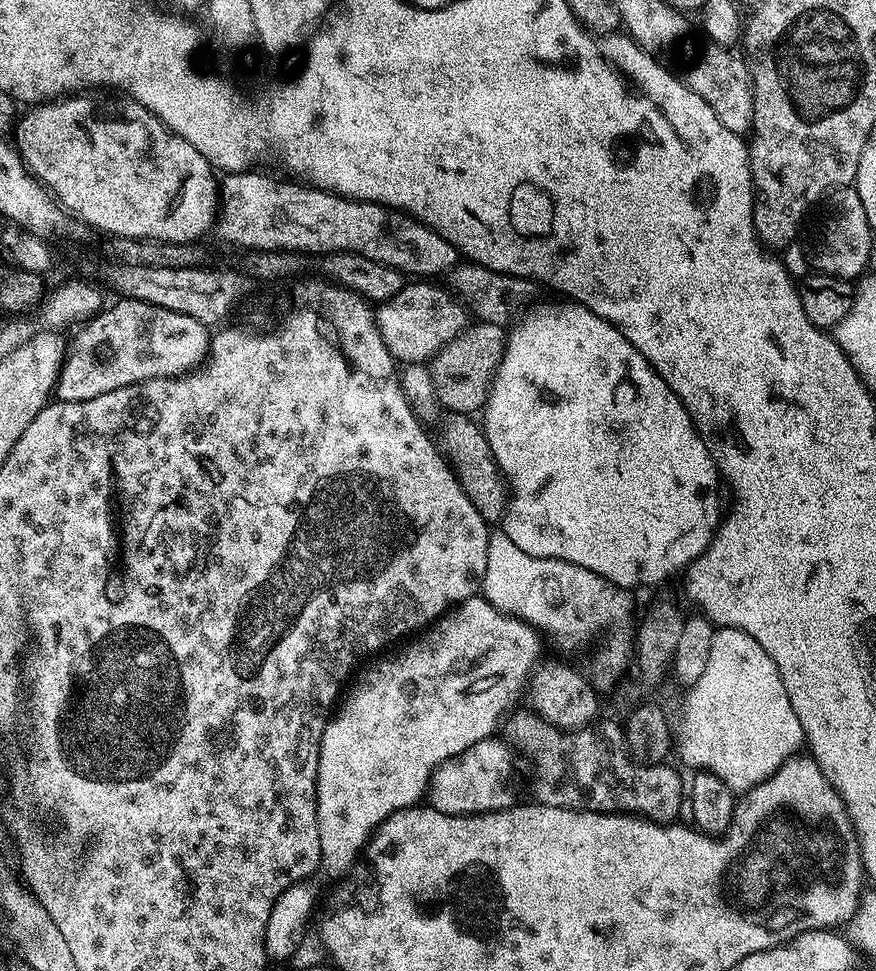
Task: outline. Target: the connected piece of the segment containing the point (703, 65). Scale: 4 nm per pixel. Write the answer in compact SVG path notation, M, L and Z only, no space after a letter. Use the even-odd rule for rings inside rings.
M709 43L708 49L700 56L700 61L693 66L682 80L687 88L694 90L694 94L698 94L698 98L702 98L702 102L706 102L706 106L710 106L710 110L714 110L714 114L718 114L718 122L722 122L722 126L726 126L726 130L730 130L734 134L744 136L752 131L752 79L748 74L748 63L739 51L732 48L723 48L720 44Z

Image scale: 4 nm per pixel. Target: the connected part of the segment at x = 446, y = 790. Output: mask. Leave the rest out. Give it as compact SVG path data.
M489 738L470 746L461 756L454 756L433 770L426 793L427 803L451 816L473 816L476 812L511 808L514 803L512 756L513 749L500 738Z

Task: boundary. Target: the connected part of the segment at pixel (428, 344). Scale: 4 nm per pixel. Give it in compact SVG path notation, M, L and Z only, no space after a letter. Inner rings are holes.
M408 282L402 290L398 290L396 294L389 300L383 301L375 309L376 329L380 331L380 337L384 339L384 345L388 347L388 353L397 361L402 360L403 365L424 364L431 361L436 352L446 346L446 342L450 342L468 327L470 323L470 313L447 287L439 288L436 282Z

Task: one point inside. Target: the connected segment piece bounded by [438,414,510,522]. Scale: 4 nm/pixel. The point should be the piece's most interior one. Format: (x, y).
(464, 446)

